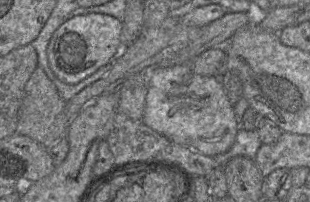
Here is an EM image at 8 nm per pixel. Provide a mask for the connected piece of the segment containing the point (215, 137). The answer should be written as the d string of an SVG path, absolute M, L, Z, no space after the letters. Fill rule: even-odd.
M191 64L156 66L147 72L146 103L141 121L170 142L210 157L229 150L239 130L233 105L220 77L200 75Z

